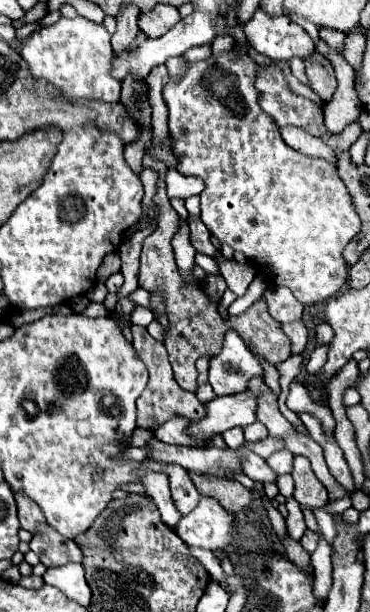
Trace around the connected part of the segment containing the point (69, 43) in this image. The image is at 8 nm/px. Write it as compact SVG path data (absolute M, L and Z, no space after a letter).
M85 17L65 19L49 27L39 27L29 35L21 47L21 57L29 63L33 77L43 77L63 91L67 99L97 99L105 103L117 103L121 85L111 73L111 35L103 25L87 21Z

